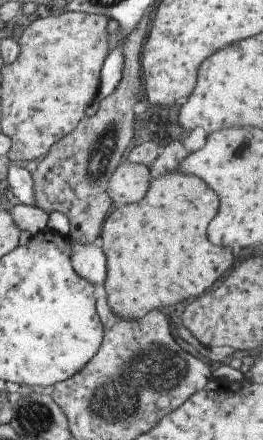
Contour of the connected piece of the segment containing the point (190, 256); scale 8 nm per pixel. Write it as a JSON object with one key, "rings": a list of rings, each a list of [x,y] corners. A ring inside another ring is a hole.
{"rings":[[[177,173],[161,174],[148,183],[141,201],[112,207],[102,223],[99,244],[107,261],[103,290],[111,312],[126,320],[136,320],[152,309],[197,297],[207,291],[233,263],[229,247],[215,247],[205,237],[205,227],[217,211],[215,193],[199,179]]]}

